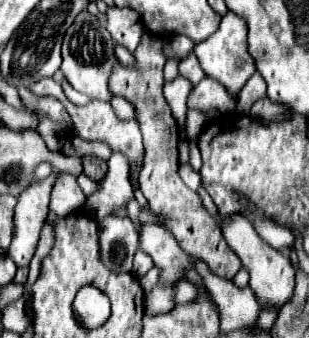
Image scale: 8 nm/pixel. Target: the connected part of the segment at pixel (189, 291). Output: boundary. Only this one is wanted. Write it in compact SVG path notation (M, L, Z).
M183 280L181 286L175 286L175 300L177 300L177 304L195 302L197 300L197 288L189 280Z

